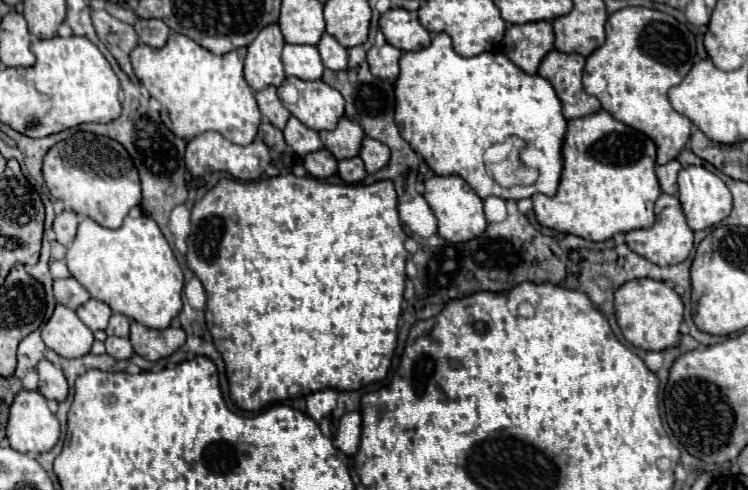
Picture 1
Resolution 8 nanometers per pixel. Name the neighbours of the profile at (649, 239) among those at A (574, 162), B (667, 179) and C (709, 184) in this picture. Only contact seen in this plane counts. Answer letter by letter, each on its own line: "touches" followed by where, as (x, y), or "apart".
A: touches (655, 217)
B: touches (669, 194)
C: touches (684, 214)

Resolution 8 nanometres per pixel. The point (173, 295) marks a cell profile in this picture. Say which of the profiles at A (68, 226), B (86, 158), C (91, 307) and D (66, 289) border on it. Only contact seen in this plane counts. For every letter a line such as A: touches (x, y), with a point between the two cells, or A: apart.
A: touches (75, 235)
B: touches (106, 226)
C: touches (103, 302)
D: touches (82, 285)

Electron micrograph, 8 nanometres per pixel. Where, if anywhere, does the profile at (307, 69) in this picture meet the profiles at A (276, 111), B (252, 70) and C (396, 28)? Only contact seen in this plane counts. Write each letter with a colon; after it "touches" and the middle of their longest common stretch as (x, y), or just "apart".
A: apart
B: touches (282, 62)
C: apart

